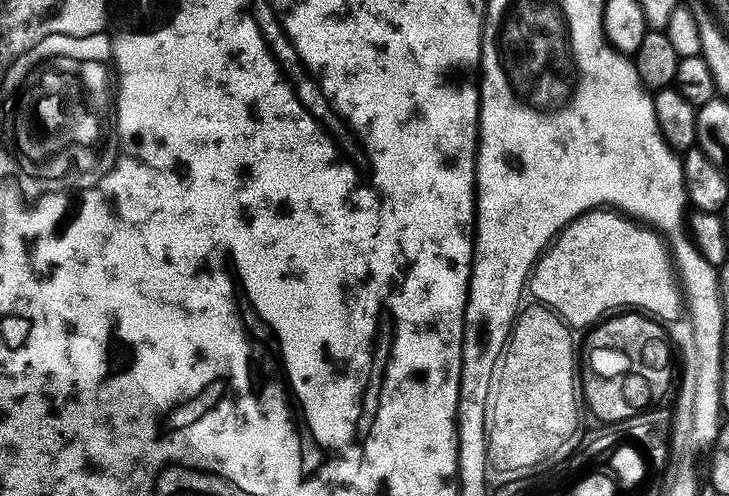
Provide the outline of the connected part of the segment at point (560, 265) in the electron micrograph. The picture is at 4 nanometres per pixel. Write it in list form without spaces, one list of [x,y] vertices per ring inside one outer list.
[[[584,216],[584,220],[576,220],[576,224],[572,224],[564,236],[560,236],[560,244],[556,244],[556,248],[544,256],[544,264],[536,268],[532,288],[536,288],[536,296],[542,297],[542,304],[555,311],[572,330],[587,329],[613,310],[625,306],[660,322],[676,320],[679,316],[681,319],[682,316],[682,289],[672,257],[660,252],[660,244],[656,244],[648,232],[640,232],[640,228],[632,228],[632,224],[616,220],[616,216]]]

